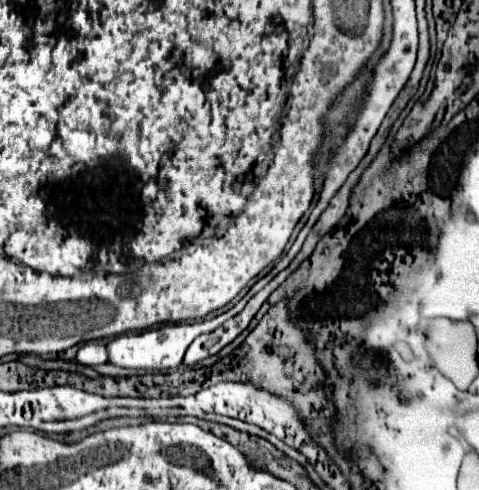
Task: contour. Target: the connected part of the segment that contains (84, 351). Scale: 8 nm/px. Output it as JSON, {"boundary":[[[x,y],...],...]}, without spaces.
{"boundary":[[[91,341],[91,343],[85,343],[79,351],[77,351],[77,361],[81,365],[99,365],[99,363],[107,363],[107,351],[105,351],[105,345],[99,343],[99,341]]]}

